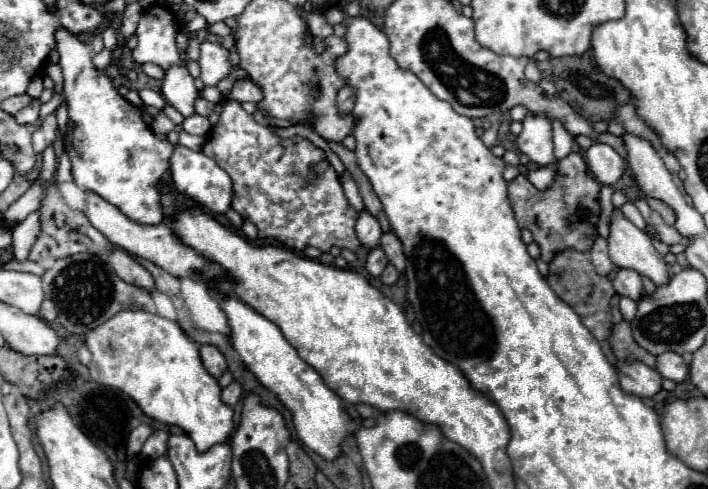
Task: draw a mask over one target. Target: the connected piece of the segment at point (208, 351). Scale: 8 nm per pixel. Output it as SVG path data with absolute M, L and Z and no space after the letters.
M202 345L200 347L200 357L202 357L202 363L204 363L206 371L212 377L220 379L220 375L226 371L226 359L224 359L224 355L216 347L212 347L212 345Z

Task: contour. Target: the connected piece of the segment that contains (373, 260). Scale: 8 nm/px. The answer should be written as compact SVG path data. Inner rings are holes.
M380 247L372 249L370 255L368 255L368 261L366 261L366 269L368 269L368 273L370 273L372 277L378 277L378 275L384 271L386 265L388 265L388 257L386 257L386 253L384 253Z

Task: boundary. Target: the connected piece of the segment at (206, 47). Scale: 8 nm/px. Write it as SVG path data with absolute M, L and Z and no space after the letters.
M202 43L202 53L200 53L200 79L204 85L216 85L220 79L224 79L230 73L230 61L228 61L230 51L224 51L220 45L216 43Z

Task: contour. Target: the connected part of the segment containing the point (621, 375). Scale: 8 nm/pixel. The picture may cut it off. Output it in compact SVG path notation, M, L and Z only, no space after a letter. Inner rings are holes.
M620 361L616 371L622 389L636 397L652 397L662 389L660 373L642 361Z

